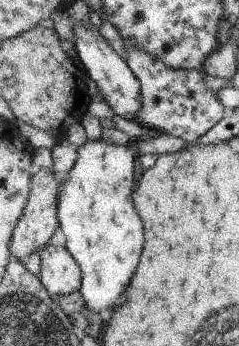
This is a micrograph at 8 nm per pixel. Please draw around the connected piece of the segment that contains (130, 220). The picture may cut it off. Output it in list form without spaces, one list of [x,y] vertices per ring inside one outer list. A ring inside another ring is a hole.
[[[98,139],[85,143],[80,148],[78,163],[71,172],[71,178],[64,185],[60,197],[59,215],[61,229],[67,238],[66,247],[75,256],[83,268],[84,281],[81,292],[88,301],[88,307],[104,316],[104,309],[114,309],[122,305],[126,299],[126,291],[140,267],[140,259],[146,247],[144,221],[136,209],[136,161],[142,155],[136,143],[114,145]]]

